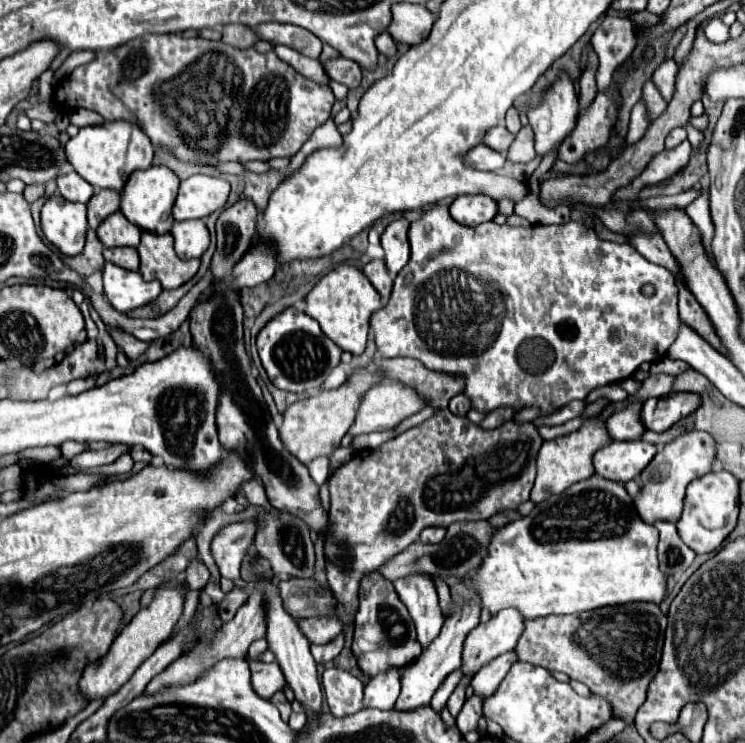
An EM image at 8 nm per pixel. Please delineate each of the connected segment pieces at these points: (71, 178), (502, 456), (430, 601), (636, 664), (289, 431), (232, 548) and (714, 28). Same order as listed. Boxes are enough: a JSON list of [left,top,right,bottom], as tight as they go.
[[58,172,94,204],[326,410,542,612],[394,572,444,648],[514,602,666,722],[280,368,382,464],[210,520,256,592],[702,18,728,44]]

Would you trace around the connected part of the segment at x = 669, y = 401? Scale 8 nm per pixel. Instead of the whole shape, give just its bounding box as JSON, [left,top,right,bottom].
[642,392,700,432]

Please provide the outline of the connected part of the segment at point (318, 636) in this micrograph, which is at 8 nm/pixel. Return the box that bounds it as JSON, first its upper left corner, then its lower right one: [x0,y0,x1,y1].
[300,618,342,644]

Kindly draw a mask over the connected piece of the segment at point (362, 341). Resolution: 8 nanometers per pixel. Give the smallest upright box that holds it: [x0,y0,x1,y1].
[306,264,382,354]

